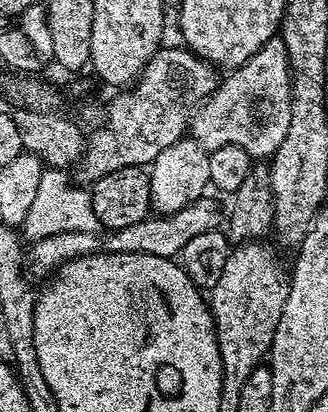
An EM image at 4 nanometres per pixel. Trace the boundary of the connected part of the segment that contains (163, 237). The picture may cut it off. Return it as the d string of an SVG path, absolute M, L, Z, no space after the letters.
M205 194L197 198L192 204L186 205L174 214L148 216L144 221L132 224L129 228L99 233L81 233L72 231L60 235L54 235L35 241L28 250L28 268L36 274L44 274L55 271L63 263L80 255L99 253L111 254L148 254L161 258L173 259L181 255L184 244L201 233L219 229L224 222L224 208L219 202Z

